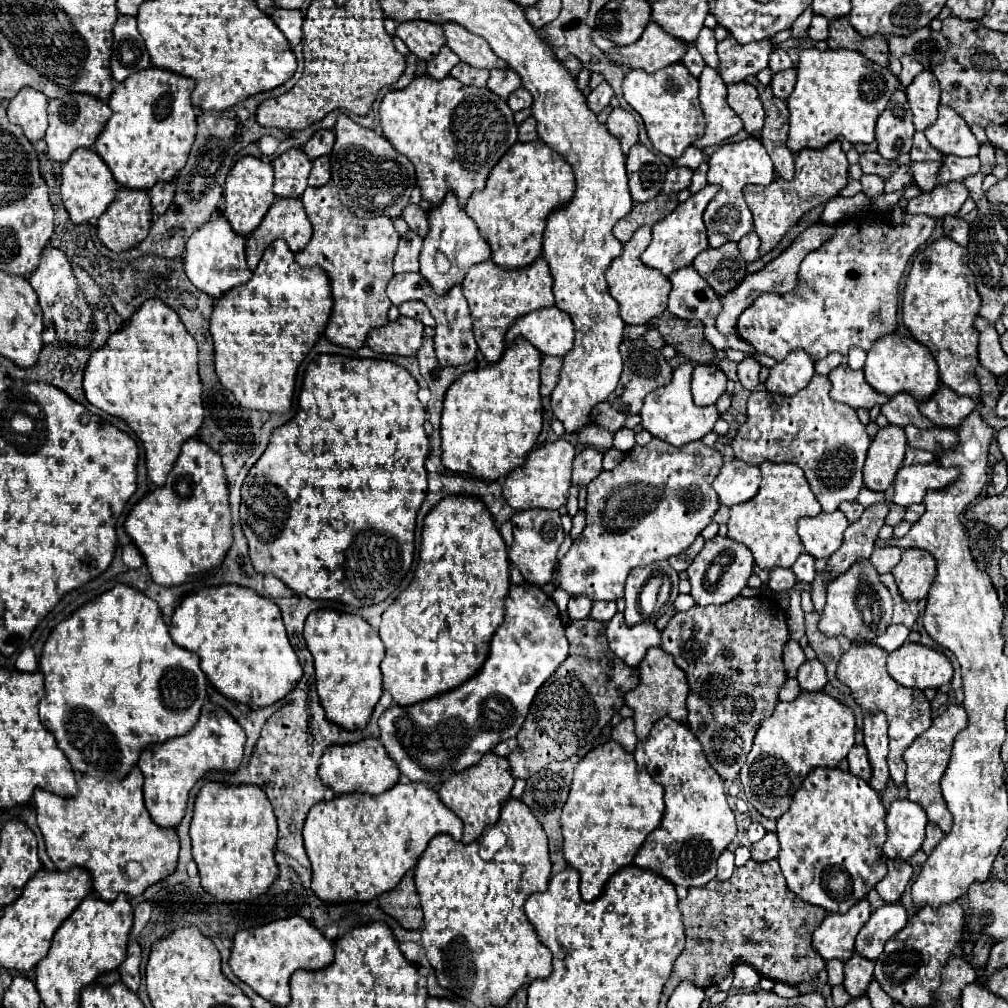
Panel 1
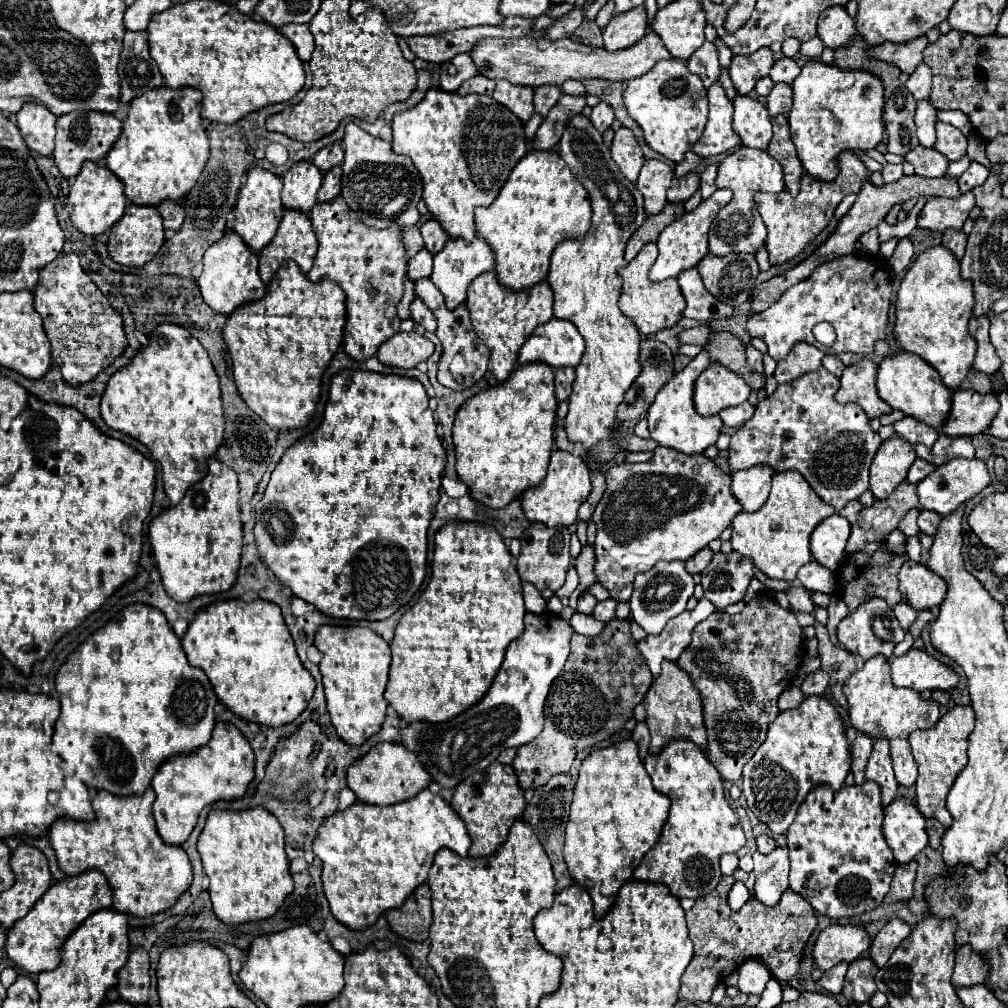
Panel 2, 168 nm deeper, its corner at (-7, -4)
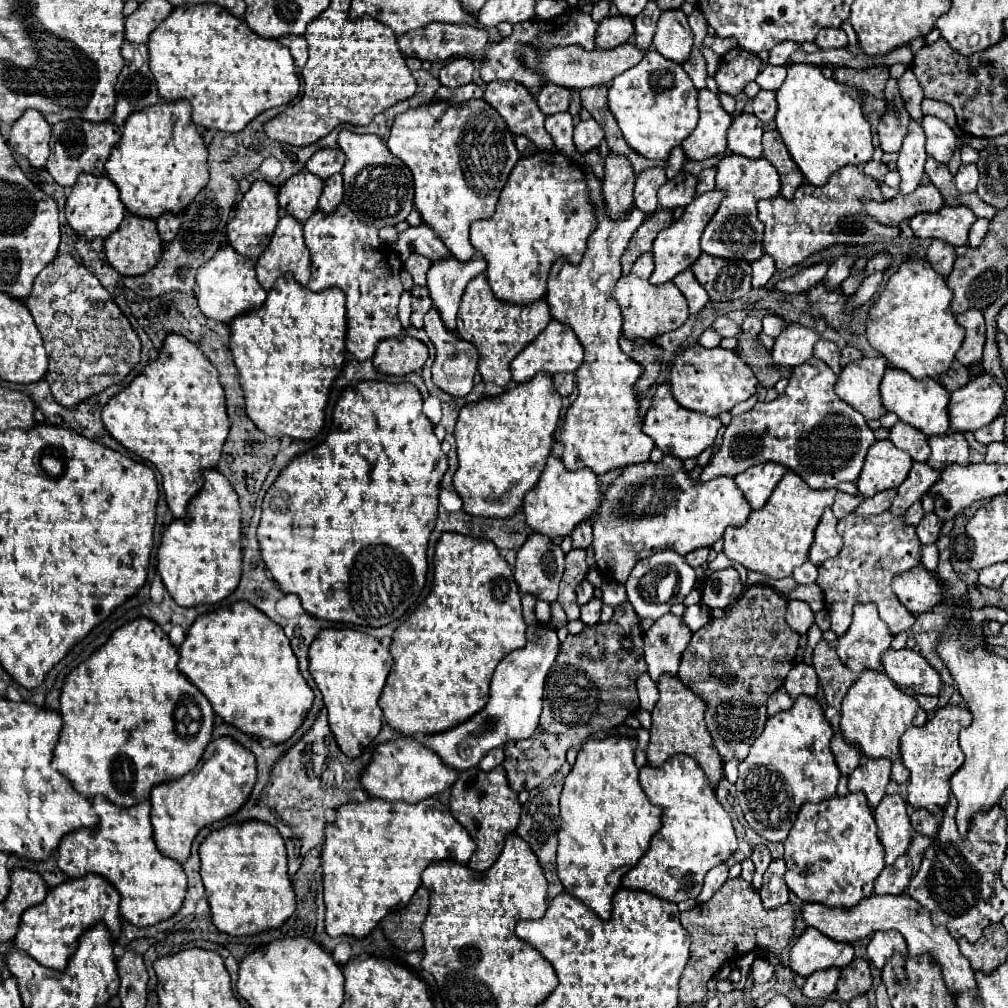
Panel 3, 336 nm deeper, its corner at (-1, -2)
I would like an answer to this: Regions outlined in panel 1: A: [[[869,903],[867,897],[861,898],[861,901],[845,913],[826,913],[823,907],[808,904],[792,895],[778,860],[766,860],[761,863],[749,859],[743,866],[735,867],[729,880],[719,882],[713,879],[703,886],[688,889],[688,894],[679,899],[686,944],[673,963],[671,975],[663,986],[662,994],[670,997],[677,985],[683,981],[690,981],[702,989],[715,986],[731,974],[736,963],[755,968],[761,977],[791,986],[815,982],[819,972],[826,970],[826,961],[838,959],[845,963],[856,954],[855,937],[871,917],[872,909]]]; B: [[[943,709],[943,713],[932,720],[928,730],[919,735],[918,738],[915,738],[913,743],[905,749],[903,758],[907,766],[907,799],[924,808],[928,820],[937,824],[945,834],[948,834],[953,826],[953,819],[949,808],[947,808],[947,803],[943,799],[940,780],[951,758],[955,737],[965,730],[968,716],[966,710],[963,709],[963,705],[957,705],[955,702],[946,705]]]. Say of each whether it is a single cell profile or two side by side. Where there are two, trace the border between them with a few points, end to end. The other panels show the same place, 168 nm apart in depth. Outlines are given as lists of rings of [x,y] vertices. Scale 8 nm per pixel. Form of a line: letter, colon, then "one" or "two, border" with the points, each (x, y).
A: two, border (826, 913), (811, 937), (812, 947), (825, 961)
B: one

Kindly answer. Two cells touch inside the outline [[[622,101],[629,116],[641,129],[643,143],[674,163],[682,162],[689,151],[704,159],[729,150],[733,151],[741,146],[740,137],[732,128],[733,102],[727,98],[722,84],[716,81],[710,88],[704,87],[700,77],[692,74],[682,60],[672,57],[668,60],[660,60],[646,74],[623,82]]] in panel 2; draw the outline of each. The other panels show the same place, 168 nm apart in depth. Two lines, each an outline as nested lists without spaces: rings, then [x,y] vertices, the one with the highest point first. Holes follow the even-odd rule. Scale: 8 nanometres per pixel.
[[[660,60],[646,74],[623,82],[622,101],[629,116],[642,131],[643,143],[654,152],[680,163],[706,127],[709,113],[707,88],[682,60]]]
[[[719,81],[707,88],[709,113],[702,136],[692,146],[691,151],[700,158],[709,158],[741,146],[740,137],[734,132],[733,102],[727,98]]]

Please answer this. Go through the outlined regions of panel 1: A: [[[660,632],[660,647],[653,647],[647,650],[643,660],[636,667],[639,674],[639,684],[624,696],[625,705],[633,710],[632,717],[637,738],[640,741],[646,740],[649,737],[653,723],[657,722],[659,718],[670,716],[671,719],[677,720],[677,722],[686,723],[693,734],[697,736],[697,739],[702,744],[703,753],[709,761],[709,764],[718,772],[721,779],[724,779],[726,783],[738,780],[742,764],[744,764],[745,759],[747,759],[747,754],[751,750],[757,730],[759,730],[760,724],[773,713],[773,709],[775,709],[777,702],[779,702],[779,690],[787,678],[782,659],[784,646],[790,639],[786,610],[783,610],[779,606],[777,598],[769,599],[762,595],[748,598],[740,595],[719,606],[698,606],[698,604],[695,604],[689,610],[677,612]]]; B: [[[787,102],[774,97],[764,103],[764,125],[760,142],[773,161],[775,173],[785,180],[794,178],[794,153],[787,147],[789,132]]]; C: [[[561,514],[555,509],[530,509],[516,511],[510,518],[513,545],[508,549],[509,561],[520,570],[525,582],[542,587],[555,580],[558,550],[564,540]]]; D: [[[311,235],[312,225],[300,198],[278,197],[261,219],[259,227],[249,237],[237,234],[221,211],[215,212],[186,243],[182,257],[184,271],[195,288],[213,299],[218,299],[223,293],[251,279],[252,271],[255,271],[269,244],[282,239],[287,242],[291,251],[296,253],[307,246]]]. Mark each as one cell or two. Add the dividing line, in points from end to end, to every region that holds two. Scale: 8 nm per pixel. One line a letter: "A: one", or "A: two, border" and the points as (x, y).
A: two, border (660, 646), (672, 657), (674, 663), (686, 677), (688, 685), (685, 699), (686, 722)
B: one
C: one
D: two, border (246, 237), (244, 243), (245, 260), (246, 265), (251, 271)

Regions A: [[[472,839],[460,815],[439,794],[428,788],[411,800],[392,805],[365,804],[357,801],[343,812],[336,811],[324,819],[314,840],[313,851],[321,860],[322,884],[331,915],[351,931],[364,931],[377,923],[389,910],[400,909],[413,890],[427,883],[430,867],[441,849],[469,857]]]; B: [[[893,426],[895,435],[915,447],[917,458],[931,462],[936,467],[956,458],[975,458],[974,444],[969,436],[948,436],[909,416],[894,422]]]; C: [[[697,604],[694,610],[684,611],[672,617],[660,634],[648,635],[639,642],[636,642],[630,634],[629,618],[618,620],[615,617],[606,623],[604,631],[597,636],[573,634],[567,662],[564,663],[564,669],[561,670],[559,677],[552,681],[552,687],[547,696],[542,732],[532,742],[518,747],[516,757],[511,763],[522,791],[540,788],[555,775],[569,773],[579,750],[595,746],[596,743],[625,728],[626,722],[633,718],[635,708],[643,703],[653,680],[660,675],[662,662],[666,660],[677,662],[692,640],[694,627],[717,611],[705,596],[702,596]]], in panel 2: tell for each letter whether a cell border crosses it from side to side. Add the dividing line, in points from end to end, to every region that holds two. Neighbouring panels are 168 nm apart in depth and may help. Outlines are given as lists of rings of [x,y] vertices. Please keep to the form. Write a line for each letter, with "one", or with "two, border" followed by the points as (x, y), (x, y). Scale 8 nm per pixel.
A: one
B: two, border (939, 431), (930, 446), (919, 443), (915, 447)
C: two, border (637, 642), (637, 650), (646, 662), (649, 671), (655, 676)

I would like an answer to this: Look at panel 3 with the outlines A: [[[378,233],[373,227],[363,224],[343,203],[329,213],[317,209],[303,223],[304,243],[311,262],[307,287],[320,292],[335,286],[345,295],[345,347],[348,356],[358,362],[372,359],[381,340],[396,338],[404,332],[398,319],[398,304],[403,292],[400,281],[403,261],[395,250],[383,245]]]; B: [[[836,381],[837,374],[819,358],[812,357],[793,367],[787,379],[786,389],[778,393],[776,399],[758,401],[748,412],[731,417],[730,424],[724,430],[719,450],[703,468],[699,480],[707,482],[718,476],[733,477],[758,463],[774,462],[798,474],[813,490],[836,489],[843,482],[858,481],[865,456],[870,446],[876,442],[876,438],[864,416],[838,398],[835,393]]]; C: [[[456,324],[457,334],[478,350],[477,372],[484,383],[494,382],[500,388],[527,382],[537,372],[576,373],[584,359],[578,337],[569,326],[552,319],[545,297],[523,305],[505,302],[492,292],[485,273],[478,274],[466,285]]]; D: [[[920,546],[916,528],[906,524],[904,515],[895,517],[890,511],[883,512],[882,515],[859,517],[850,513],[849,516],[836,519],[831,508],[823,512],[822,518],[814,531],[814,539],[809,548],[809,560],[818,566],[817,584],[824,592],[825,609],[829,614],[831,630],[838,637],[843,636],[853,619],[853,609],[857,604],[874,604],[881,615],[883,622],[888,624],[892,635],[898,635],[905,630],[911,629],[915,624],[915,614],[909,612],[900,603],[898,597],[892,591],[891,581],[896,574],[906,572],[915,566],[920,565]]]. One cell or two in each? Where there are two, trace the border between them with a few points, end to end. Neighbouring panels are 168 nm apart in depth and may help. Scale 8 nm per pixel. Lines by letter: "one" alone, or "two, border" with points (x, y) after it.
A: one
B: one
C: two, border (552, 320), (511, 360), (509, 370), (512, 383)
D: two, border (839, 520), (836, 531), (842, 541), (841, 547), (835, 555), (818, 567)

